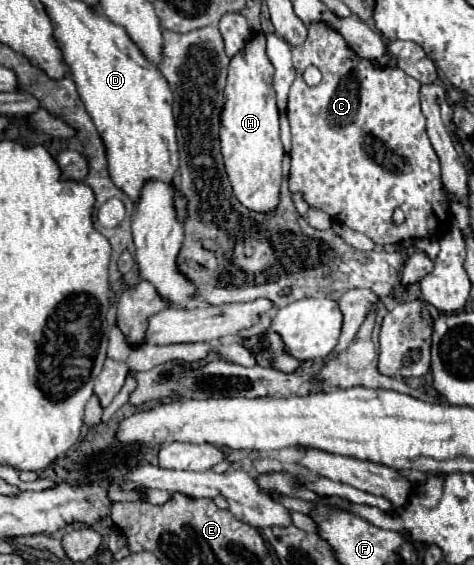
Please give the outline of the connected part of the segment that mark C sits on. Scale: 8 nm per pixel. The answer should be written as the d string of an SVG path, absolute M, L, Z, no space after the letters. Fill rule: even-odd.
M311 23L305 43L293 47L291 53L297 77L291 85L287 103L287 119L293 135L289 191L303 193L309 207L321 209L337 223L365 233L377 245L413 241L425 235L443 235L451 227L451 221L441 183L439 157L429 143L425 117L419 107L421 83L401 69L379 69L371 61L361 59L345 43L339 31L327 23ZM309 65L315 65L323 73L317 87L309 87L303 81L303 71ZM397 207L401 207L407 217L403 225L391 223L391 215Z

